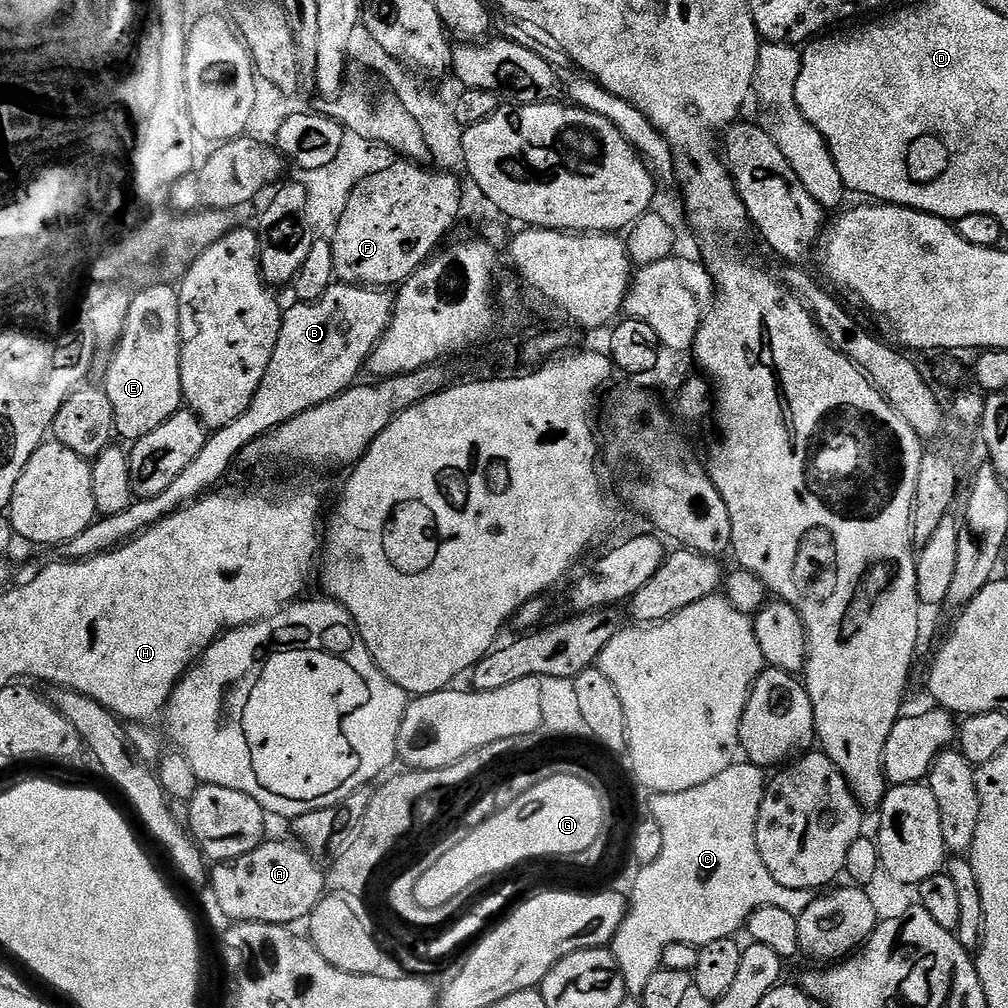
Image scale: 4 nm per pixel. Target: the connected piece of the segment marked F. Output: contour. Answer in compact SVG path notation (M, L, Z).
M397 159L394 166L365 178L357 185L345 213L338 222L331 242L334 250L336 280L342 284L358 284L381 290L399 286L412 277L441 247L440 239L460 220L461 181L456 181L451 171L424 168L423 163Z

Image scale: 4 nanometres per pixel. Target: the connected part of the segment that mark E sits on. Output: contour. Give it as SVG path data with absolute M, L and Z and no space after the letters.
M171 283L151 285L148 288L141 288L135 293L130 302L129 313L126 316L125 328L122 330L120 341L117 342L114 351L111 353L112 361L108 364L108 373L104 376L102 387L104 393L110 398L110 406L114 410L114 432L117 437L125 436L128 442L135 442L150 434L150 430L158 430L162 422L166 422L175 412L181 411L184 395L182 394L182 378L180 377L180 293Z

